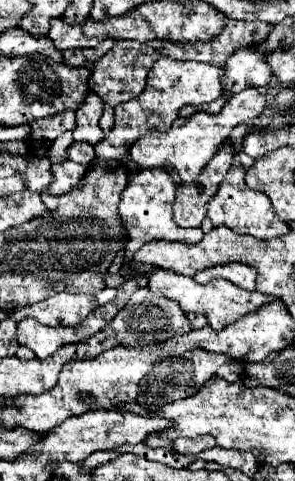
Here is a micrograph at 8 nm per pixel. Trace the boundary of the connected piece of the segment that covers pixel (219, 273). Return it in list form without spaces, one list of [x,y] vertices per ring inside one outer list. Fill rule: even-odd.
[[[237,263],[237,265],[215,265],[213,269],[205,269],[205,271],[193,275],[193,279],[197,283],[207,283],[215,277],[227,279],[233,285],[239,285],[241,289],[255,291],[255,269],[251,269],[247,265],[241,265],[241,263]]]

